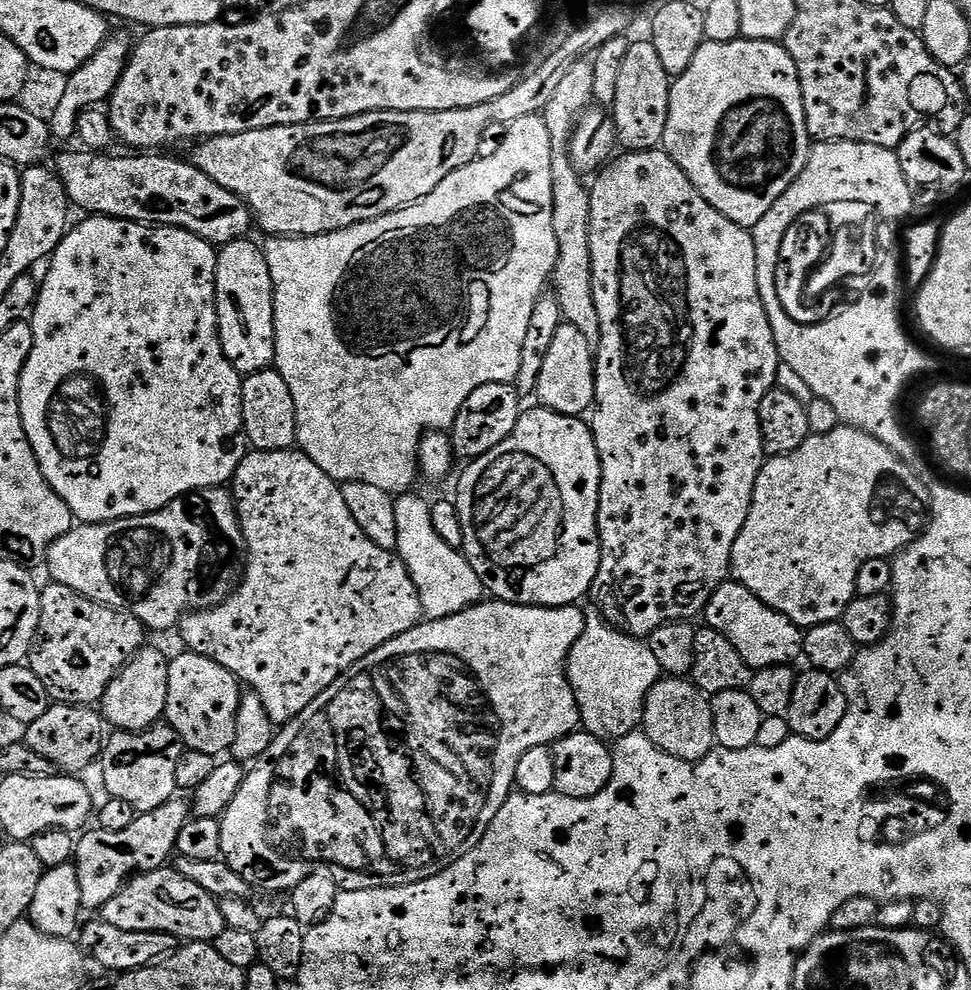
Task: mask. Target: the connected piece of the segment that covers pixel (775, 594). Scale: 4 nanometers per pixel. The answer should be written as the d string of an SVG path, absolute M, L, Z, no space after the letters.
M847 426L830 430L830 434L809 435L808 440L802 442L802 446L798 446L798 450L765 459L756 479L748 517L734 542L730 572L735 583L746 586L746 590L750 590L758 598L762 598L762 602L766 602L766 606L786 614L786 618L790 618L790 622L797 624L801 630L807 630L826 622L839 621L843 617L846 606L850 606L850 602L857 597L856 583L858 582L858 570L862 570L862 562L870 562L870 558L887 560L895 557L897 552L911 546L913 540L924 531L930 519L929 485L927 483L924 485L916 477L912 466L911 463L901 460L882 442L878 442L878 438L866 434L860 428Z

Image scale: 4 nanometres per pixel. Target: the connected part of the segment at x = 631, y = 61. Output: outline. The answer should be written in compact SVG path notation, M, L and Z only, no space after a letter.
M633 39L626 50L626 58L622 58L622 71L618 73L618 94L614 94L614 102L610 106L610 119L621 149L624 147L628 152L650 152L661 147L666 134L671 93L672 80L666 74L651 39Z

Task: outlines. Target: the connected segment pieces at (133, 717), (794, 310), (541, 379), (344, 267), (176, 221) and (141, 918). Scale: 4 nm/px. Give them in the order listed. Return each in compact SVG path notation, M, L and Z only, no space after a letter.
M145 646L113 678L98 705L105 721L113 729L122 732L141 732L161 723L168 693L168 661L169 657L163 656L158 649Z
M820 208L814 212L802 214L799 223L788 226L784 245L780 251L782 259L776 271L776 281L780 287L780 295L784 298L786 310L791 312L793 316L797 318L823 318L828 315L829 305L820 304L817 306L818 302L814 298L808 299L805 305L804 296L806 293L815 295L819 291L816 286L816 278L818 278L818 272L826 272L826 264L830 262L830 258L834 254L838 234L840 234L838 218L830 216L830 212L824 212Z
M565 323L558 326L558 334L554 334L554 342L550 342L550 350L546 353L542 374L538 374L535 395L540 396L539 403L543 407L567 416L580 416L593 407L596 398L594 349L576 327Z
M527 114L528 116L520 116L508 128L508 133L504 136L504 141L493 150L492 153L481 155L479 158L472 160L469 164L463 164L458 170L454 170L443 180L442 183L430 194L426 194L426 198L422 198L416 204L407 204L404 208L399 208L397 212L391 212L385 216L379 216L373 220L367 220L361 224L355 224L349 228L343 228L337 232L327 232L321 236L278 236L269 239L263 245L264 257L266 258L266 266L270 266L270 278L274 286L274 334L276 335L276 359L274 367L276 371L282 374L282 378L286 378L286 386L290 386L290 395L294 397L294 414L296 415L296 442L299 451L304 452L314 461L314 463L323 470L331 480L349 484L350 482L367 482L370 486L378 486L378 490L386 490L395 498L394 518L398 521L398 542L396 543L396 552L398 559L406 566L406 570L410 574L410 578L414 582L414 586L418 590L418 598L422 602L424 616L430 620L441 620L447 616L461 615L467 608L481 603L485 599L486 589L484 584L478 578L478 574L474 574L474 566L470 566L470 562L465 558L463 551L458 548L451 548L446 542L442 542L442 538L438 538L438 530L434 530L434 522L432 521L432 504L424 501L422 497L415 496L414 493L408 492L412 488L412 483L418 480L418 450L420 449L420 439L426 432L444 432L451 429L452 423L458 418L458 414L462 410L462 406L466 402L466 398L470 398L470 394L474 394L474 390L478 390L478 386L486 386L487 384L512 384L518 374L518 362L522 358L522 341L526 339L526 329L530 327L530 314L534 314L534 302L549 287L552 271L556 268L558 262L558 238L554 238L554 230L552 229L552 175L550 174L550 166L552 165L552 147L550 146L550 130L546 130L546 122L543 115Z
M81 150L82 152L64 152L57 158L54 163L54 171L62 178L62 186L66 186L66 194L69 201L73 205L76 204L84 211L84 214L95 214L98 216L113 216L119 220L132 220L135 224L154 224L166 228L181 228L190 234L194 234L198 238L202 238L206 243L213 246L223 246L232 240L239 240L249 235L248 227L251 229L254 224L254 217L248 204L242 198L238 198L238 194L234 194L230 190L226 190L222 186L218 186L218 182L211 180L206 174L202 174L202 170L198 170L187 159L175 160L174 157L168 156L172 154L128 154L132 156L110 156L111 154L97 154L95 151Z
M170 866L134 876L124 885L123 890L119 891L100 910L100 916L101 919L109 922L110 926L117 927L118 930L174 934L182 942L189 943L214 942L217 936L222 934L222 930L226 928L219 899Z

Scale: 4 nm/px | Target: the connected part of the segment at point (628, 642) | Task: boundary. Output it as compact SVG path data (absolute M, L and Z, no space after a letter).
M589 615L584 622L584 629L574 642L568 655L568 681L580 711L580 724L583 731L605 742L615 742L626 734L637 731L644 722L644 703L650 690L662 678L662 671L654 653L643 639L628 636L613 628L603 616Z

